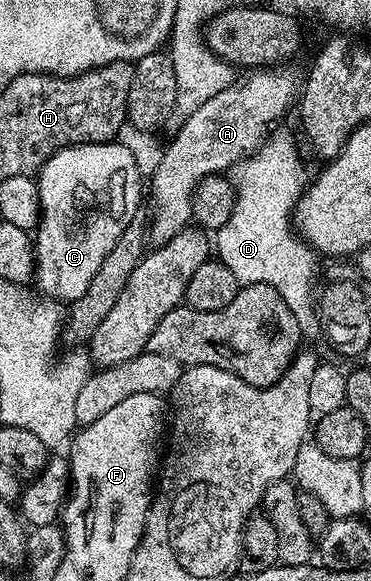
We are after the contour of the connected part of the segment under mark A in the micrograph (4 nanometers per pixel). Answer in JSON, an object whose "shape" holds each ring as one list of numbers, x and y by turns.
{"shape":[[287,66,252,71,244,84,233,82,213,94,209,102,197,106,197,110,190,112,178,125,175,140,166,141,161,162,149,177,149,200,151,196,151,204,155,207,155,217,147,224,147,242,151,248,165,246,169,238,188,227,192,219,191,200,200,180,226,173,239,161,258,152,268,139,267,131,290,108,292,111,297,100,297,80,295,84,290,70,283,67]]}

